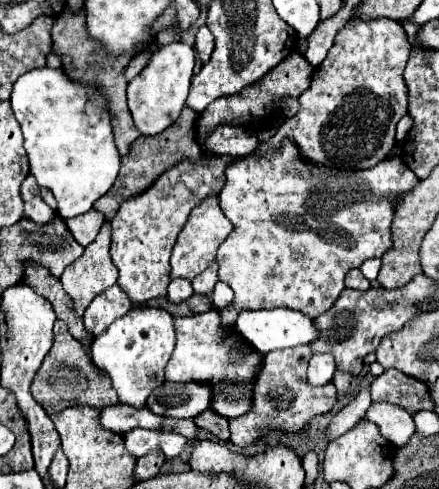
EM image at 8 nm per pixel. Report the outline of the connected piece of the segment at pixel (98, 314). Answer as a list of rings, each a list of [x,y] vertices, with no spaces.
[[[114,284],[100,292],[84,312],[84,324],[90,334],[102,334],[116,318],[122,318],[132,308],[132,302],[124,290]]]

